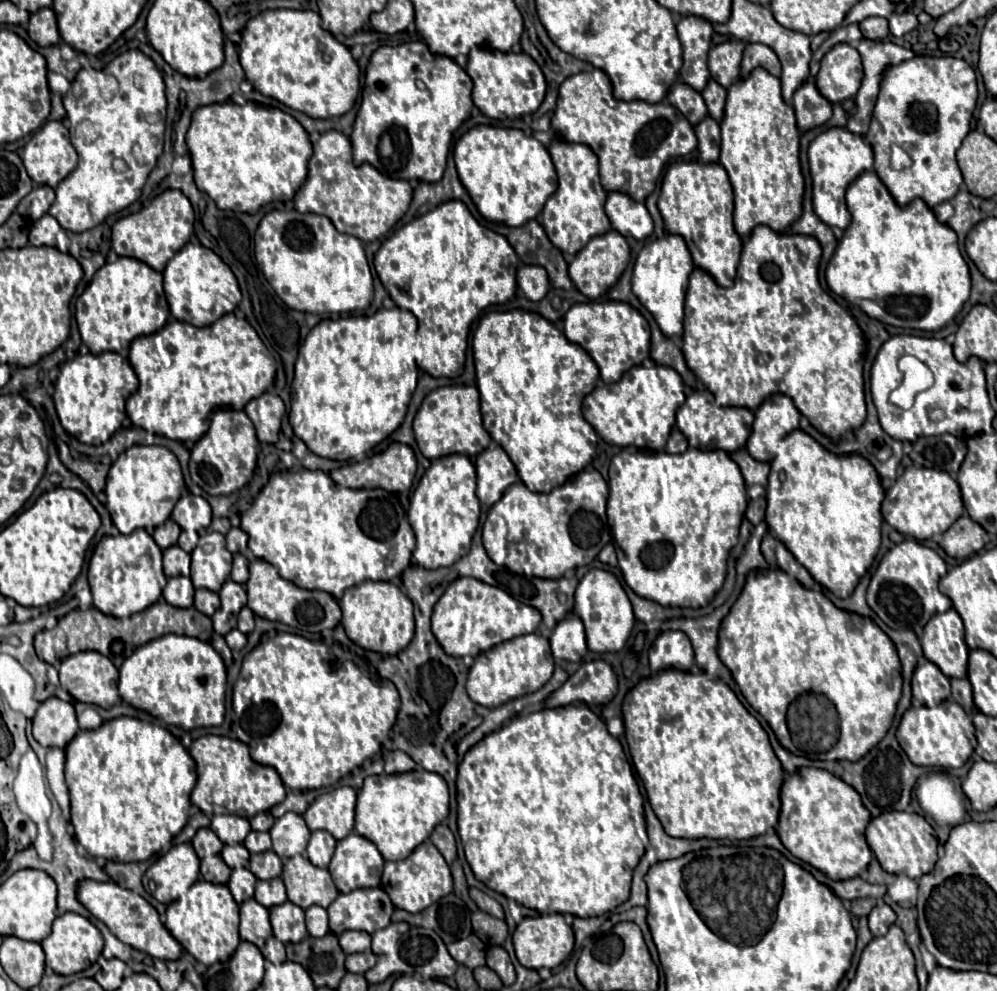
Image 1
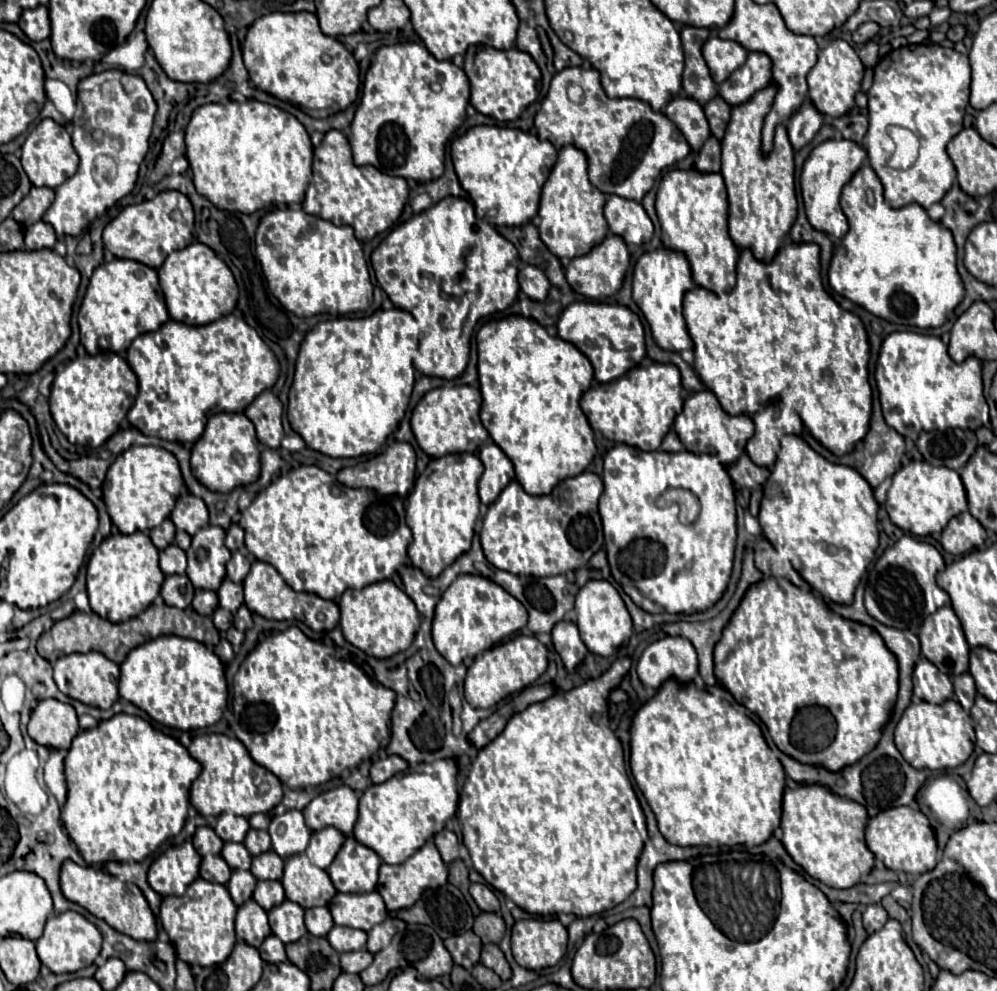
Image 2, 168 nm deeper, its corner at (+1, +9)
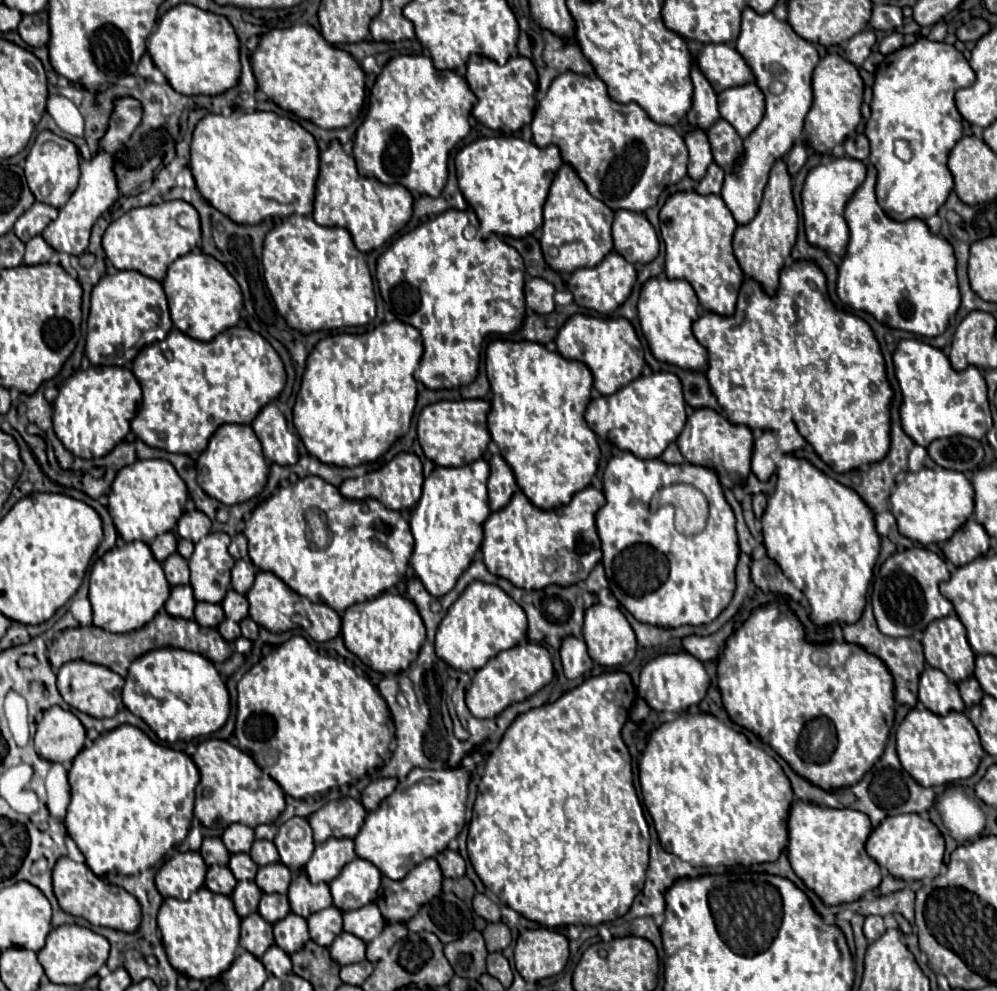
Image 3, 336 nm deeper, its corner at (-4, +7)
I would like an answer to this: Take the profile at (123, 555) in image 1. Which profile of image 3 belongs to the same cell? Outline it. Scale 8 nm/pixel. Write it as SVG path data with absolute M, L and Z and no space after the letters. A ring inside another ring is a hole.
M126 542L108 550L90 572L90 604L94 624L106 632L130 632L154 618L170 596L170 584L162 564L152 556L144 542Z

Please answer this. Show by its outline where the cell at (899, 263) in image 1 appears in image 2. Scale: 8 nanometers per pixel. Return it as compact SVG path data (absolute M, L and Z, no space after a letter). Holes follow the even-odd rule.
M869 164L861 166L843 188L841 210L847 216L849 232L835 248L829 286L893 324L939 328L965 292L955 266L953 234L933 222L919 204L907 204L899 210L885 206L883 186Z

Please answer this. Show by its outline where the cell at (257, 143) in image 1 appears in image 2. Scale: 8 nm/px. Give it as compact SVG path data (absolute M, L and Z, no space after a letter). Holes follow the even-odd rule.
M229 100L225 104L199 106L193 112L191 122L187 124L185 144L185 156L189 160L197 192L211 204L215 204L219 210L253 214L265 206L301 204L305 198L305 190L311 180L313 144L303 124L293 114L277 106L257 100L247 100L243 104Z

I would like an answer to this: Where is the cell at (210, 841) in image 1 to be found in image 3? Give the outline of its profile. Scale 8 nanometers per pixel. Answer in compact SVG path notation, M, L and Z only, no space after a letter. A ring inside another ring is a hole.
M204 838L200 854L208 866L212 864L226 866L230 860L230 852L224 848L224 842L220 838Z

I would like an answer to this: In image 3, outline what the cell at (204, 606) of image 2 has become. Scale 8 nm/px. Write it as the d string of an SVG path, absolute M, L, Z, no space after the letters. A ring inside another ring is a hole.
M198 602L196 604L196 612L194 612L194 620L200 626L218 626L224 620L224 612L220 612L220 604L204 604Z

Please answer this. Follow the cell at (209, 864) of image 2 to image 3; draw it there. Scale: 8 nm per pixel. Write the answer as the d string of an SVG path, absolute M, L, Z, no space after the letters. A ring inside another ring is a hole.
M216 866L216 868L208 868L206 874L206 886L208 890L216 892L216 894L226 894L230 896L234 886L236 886L236 878L230 872L228 866Z

